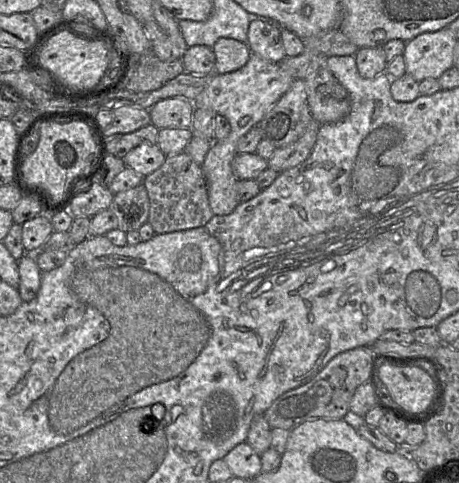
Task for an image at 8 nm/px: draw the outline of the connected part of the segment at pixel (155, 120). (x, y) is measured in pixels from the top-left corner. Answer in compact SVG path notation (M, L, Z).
M167 98L155 103L148 111L150 123L161 128L190 128L194 103L187 98Z

